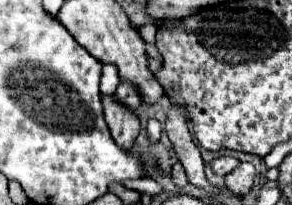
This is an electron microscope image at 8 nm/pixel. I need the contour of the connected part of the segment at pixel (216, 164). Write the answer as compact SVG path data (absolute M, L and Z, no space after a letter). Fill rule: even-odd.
M218 157L218 159L212 161L212 171L218 173L218 175L228 175L238 165L240 165L240 161L236 157Z

